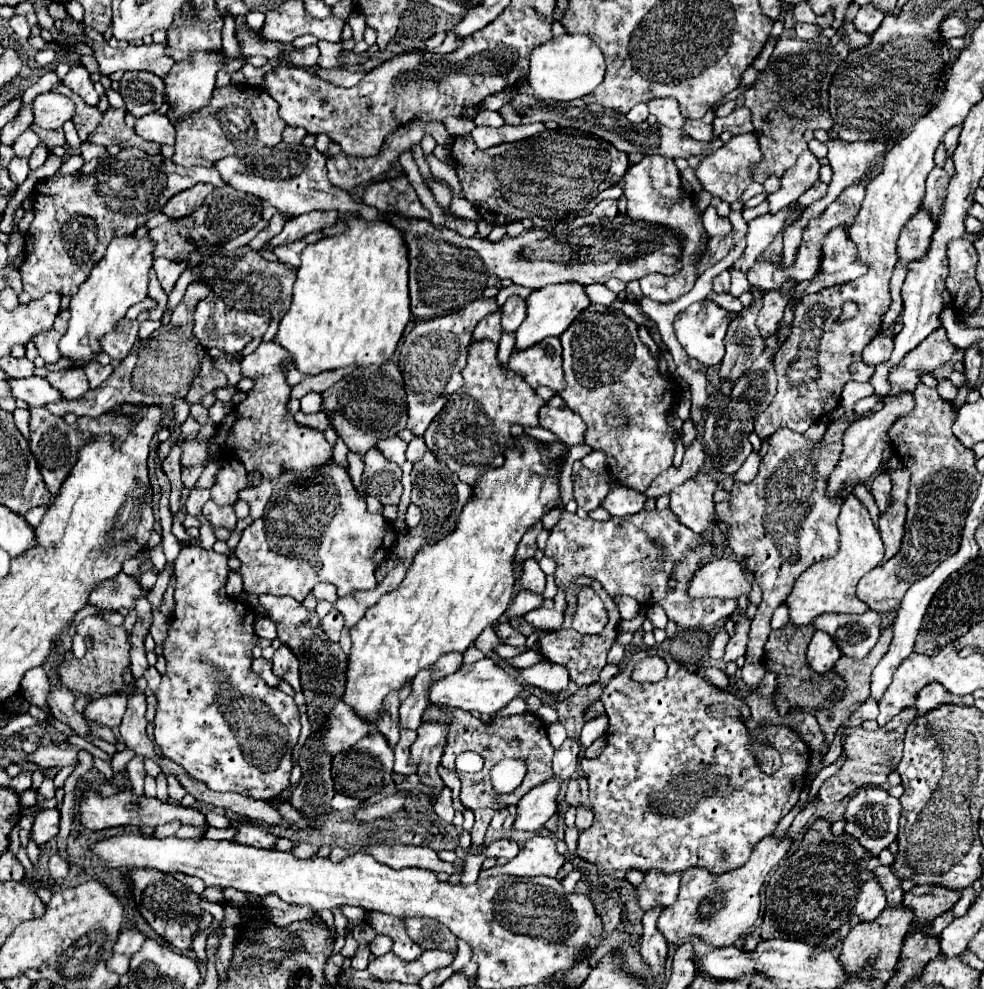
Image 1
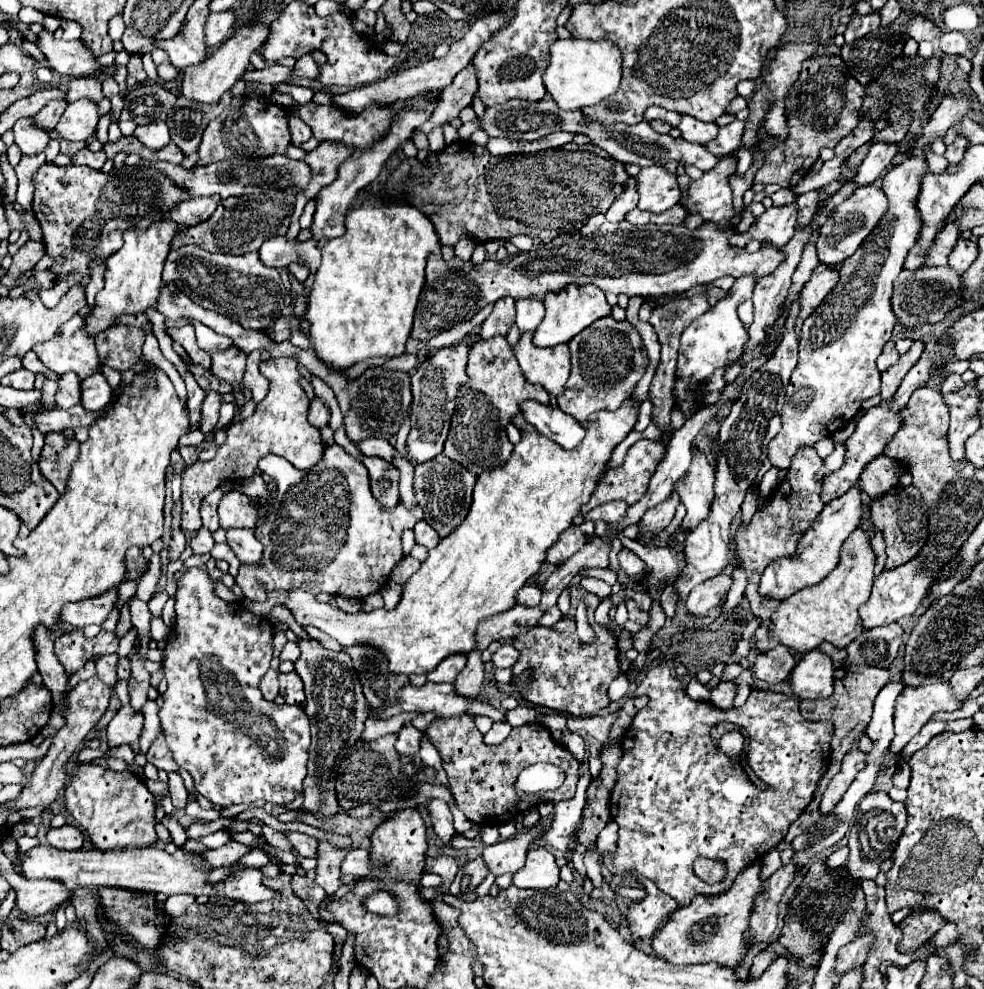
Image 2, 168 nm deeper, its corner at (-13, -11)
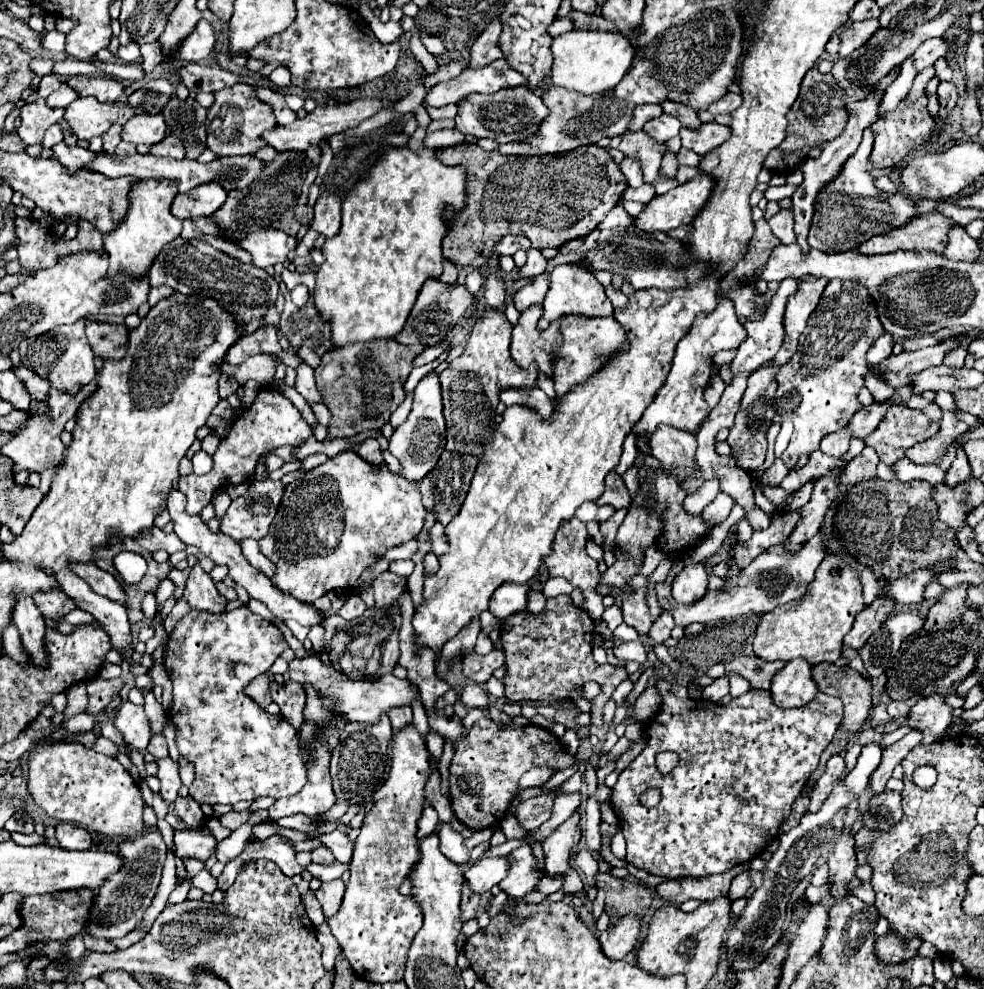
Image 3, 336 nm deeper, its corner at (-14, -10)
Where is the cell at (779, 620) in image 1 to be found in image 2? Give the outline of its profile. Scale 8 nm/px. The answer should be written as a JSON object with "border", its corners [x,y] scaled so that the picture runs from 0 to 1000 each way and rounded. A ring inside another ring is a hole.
{"border":[[[786,652],[777,660],[771,660],[765,668],[765,683],[779,693],[790,693],[802,685],[802,678],[808,674],[808,666],[804,658],[798,658],[798,654]],[[782,666],[782,668],[777,668]]]}

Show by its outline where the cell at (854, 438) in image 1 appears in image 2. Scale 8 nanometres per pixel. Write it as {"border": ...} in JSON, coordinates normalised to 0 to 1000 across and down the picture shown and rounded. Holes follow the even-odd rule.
{"border":[[[867,492],[867,496],[863,496],[861,501],[855,501],[851,505],[847,505],[842,511],[838,511],[838,515],[832,519],[832,523],[826,527],[826,537],[818,537],[816,543],[810,547],[810,559],[804,563],[794,563],[782,569],[782,573],[777,573],[777,577],[773,579],[771,585],[771,596],[769,600],[777,606],[800,606],[806,600],[830,592],[834,589],[842,577],[847,577],[847,573],[851,571],[851,561],[855,555],[855,549],[871,535],[873,527],[875,527],[875,496],[873,492]]]}

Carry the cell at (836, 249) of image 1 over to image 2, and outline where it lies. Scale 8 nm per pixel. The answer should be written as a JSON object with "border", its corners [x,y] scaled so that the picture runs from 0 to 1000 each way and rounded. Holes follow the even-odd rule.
{"border":[[[832,268],[826,272],[824,282],[818,286],[812,298],[812,319],[808,325],[808,337],[810,341],[814,339],[814,329],[816,325],[830,312],[830,308],[838,302],[838,298],[851,288],[853,284],[853,274],[847,274],[842,268]]]}

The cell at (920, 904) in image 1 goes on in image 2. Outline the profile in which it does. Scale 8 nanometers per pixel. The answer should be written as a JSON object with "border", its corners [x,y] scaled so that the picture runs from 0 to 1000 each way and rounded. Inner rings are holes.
{"border":[[[932,921],[932,925],[922,925],[914,937],[918,941],[916,953],[914,953],[914,962],[916,964],[926,964],[932,958],[936,958],[938,953],[942,953],[952,941],[954,937],[960,935],[960,931],[954,925],[948,923],[940,923],[940,921]]]}

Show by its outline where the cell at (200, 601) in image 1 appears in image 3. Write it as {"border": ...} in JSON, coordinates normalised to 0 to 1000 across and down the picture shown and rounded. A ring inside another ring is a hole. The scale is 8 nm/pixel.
{"border":[[[250,613],[236,619],[215,621],[211,617],[193,615],[193,619],[179,631],[169,649],[167,673],[175,688],[175,714],[171,726],[179,738],[179,754],[183,764],[199,777],[199,787],[193,793],[193,805],[201,813],[240,813],[244,809],[260,809],[264,805],[289,807],[303,803],[311,793],[311,772],[305,760],[305,740],[295,734],[287,724],[272,722],[256,706],[250,706],[246,698],[262,681],[272,679],[278,667],[289,657],[291,647],[283,633],[270,625],[256,621]]]}

